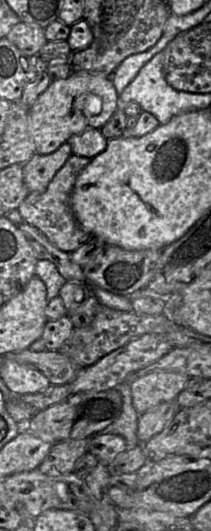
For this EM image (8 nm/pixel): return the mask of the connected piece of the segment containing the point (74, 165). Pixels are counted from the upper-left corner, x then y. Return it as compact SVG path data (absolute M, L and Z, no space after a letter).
M72 154L54 175L45 191L29 193L17 209L24 222L38 229L54 246L68 253L75 251L91 237L77 223L70 206L70 195L76 179L90 161L86 157Z

